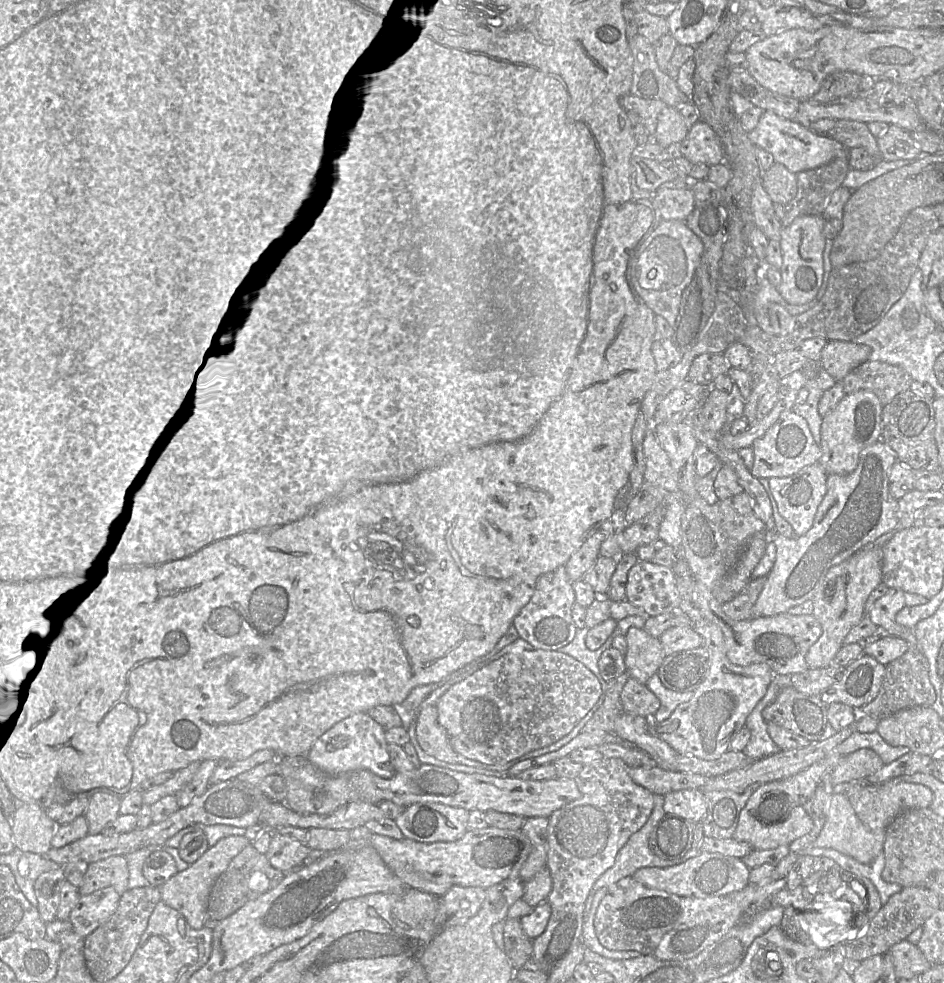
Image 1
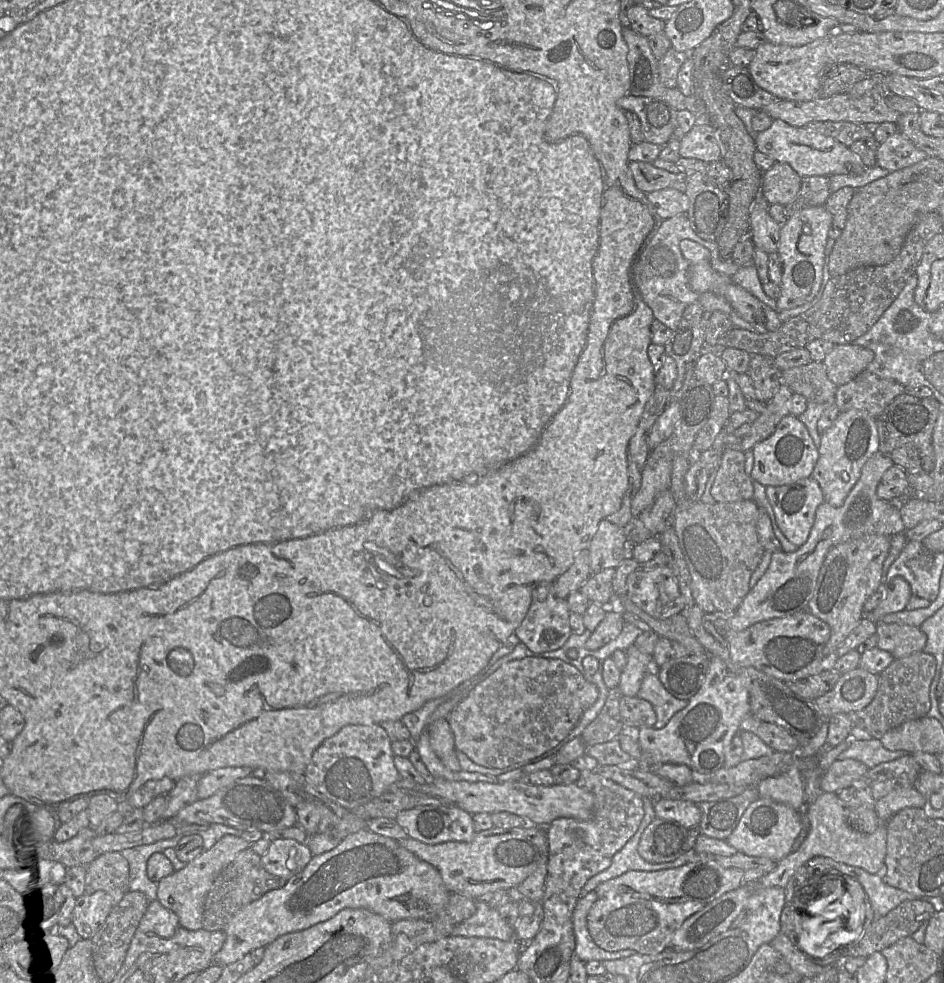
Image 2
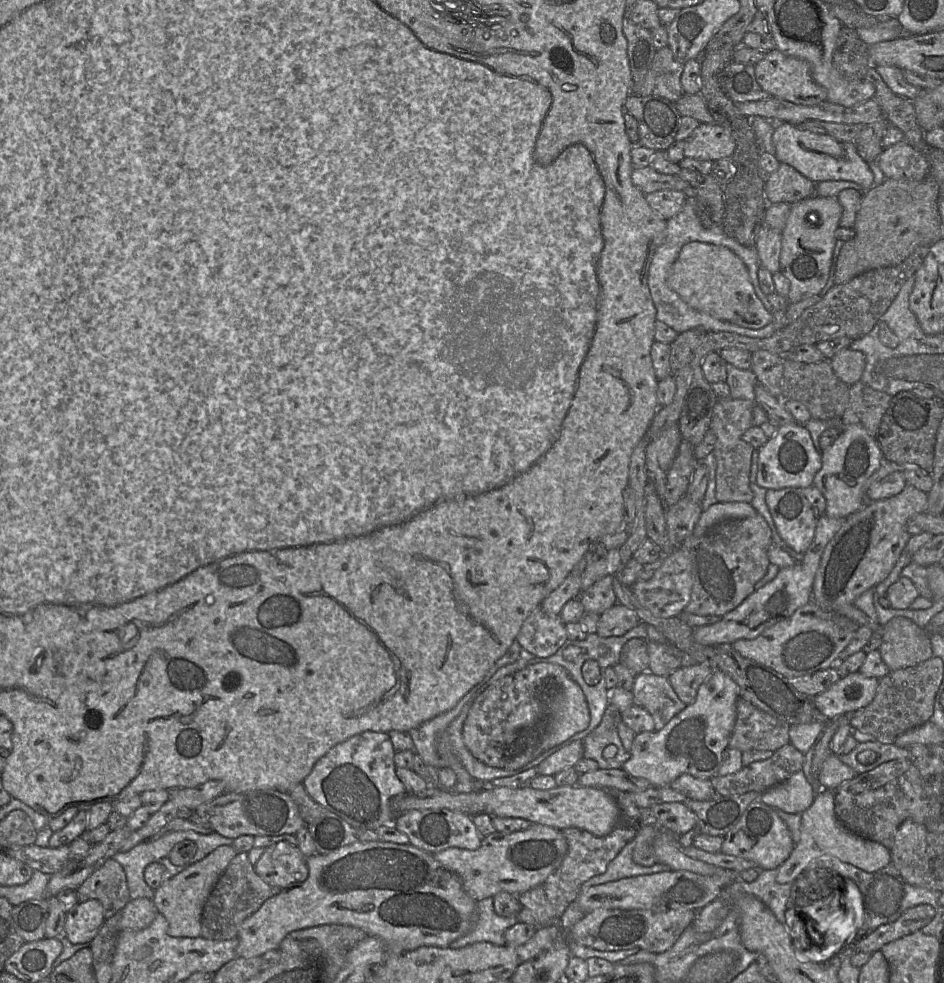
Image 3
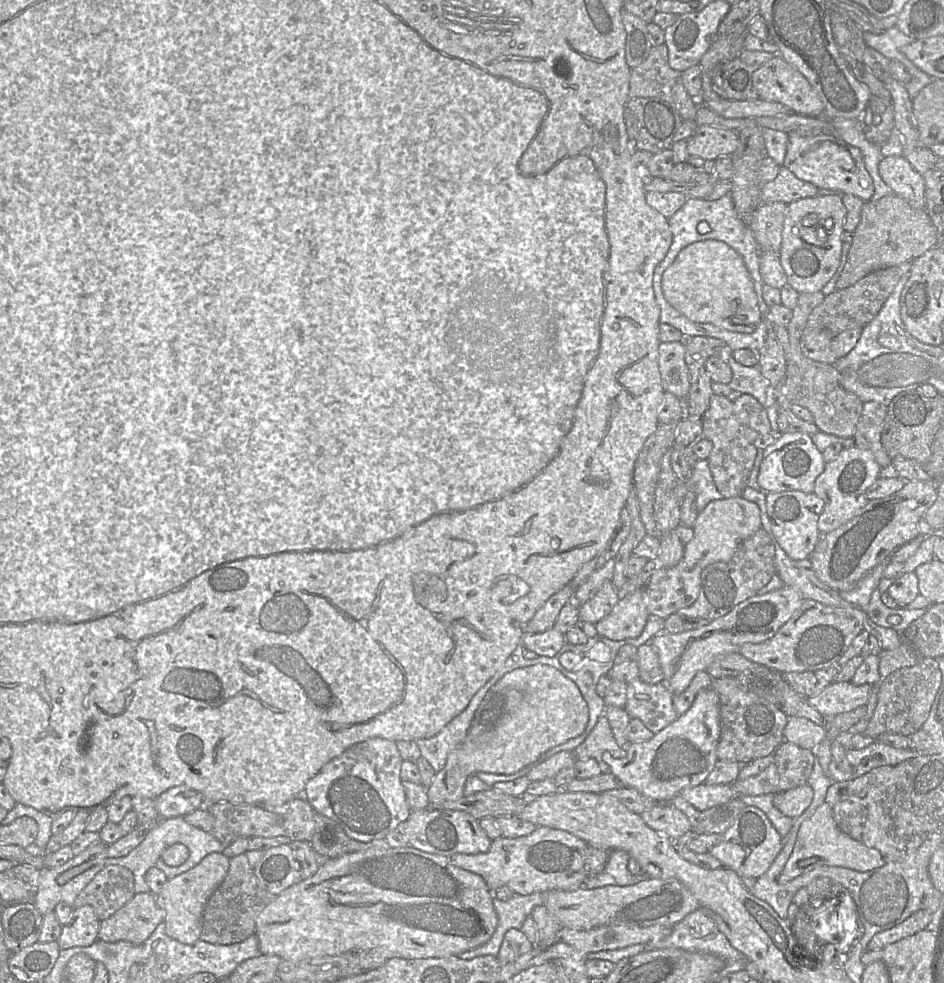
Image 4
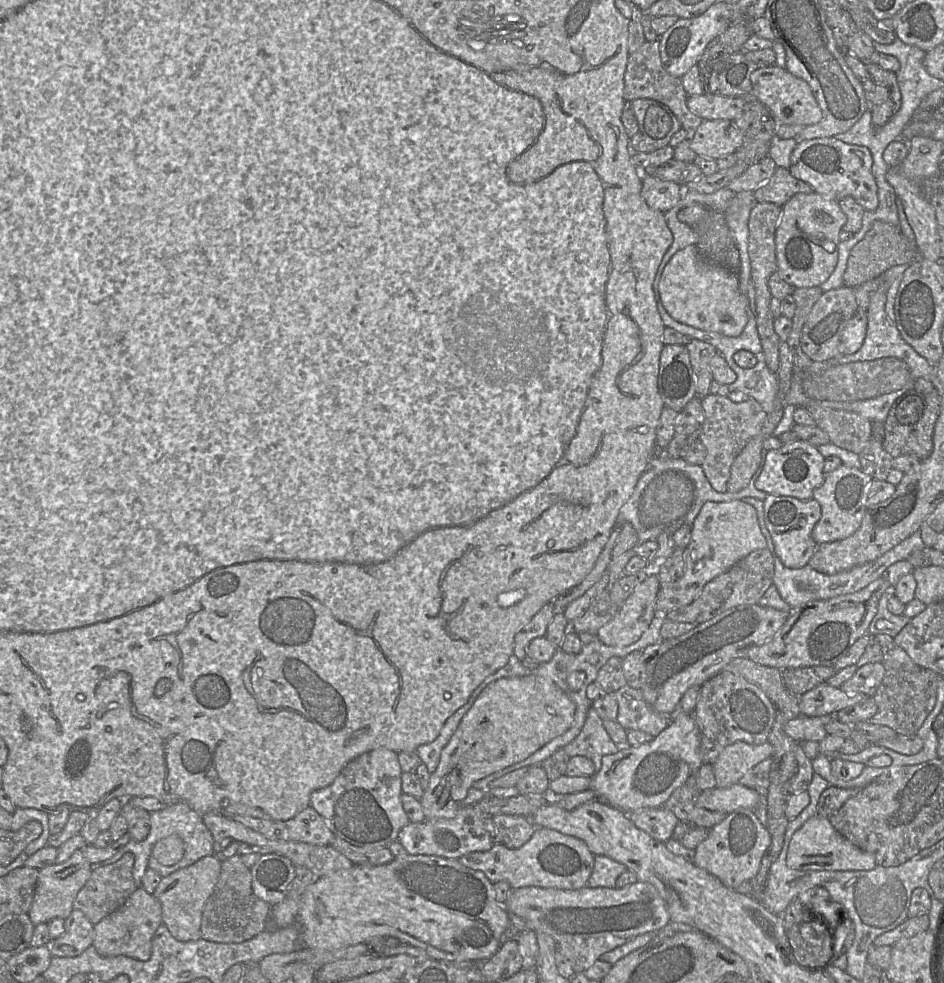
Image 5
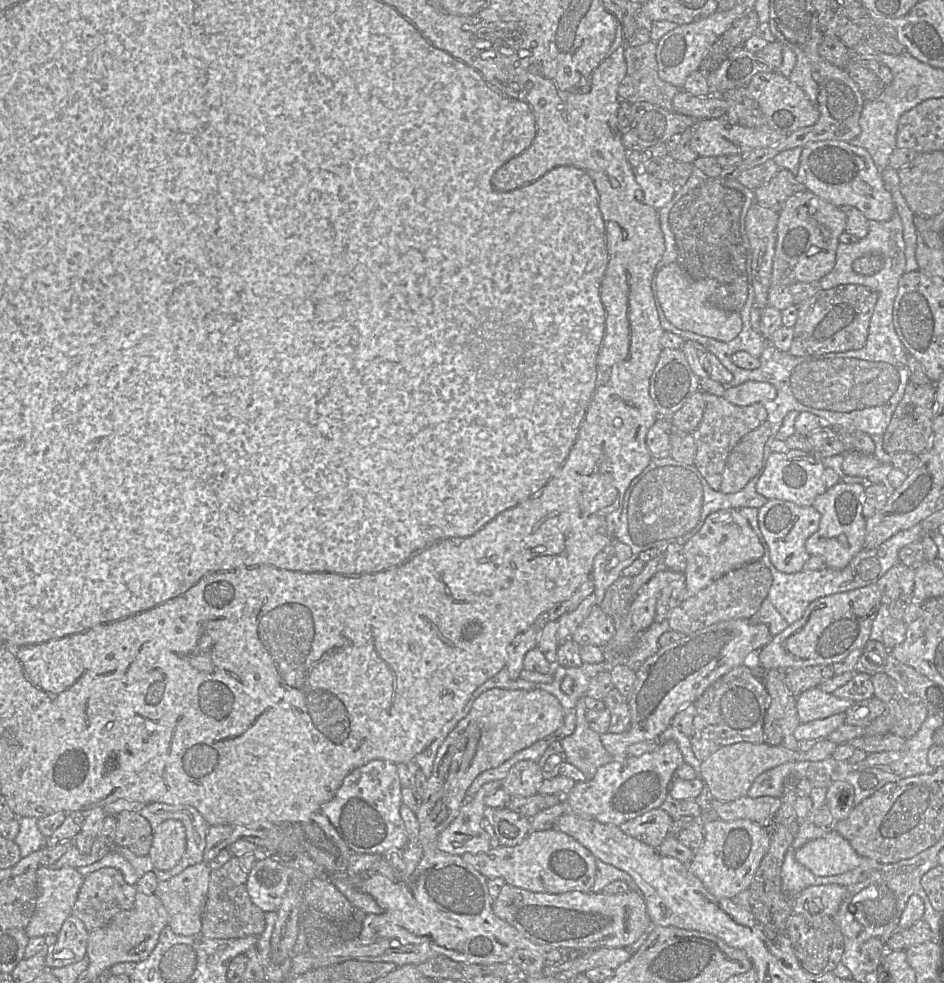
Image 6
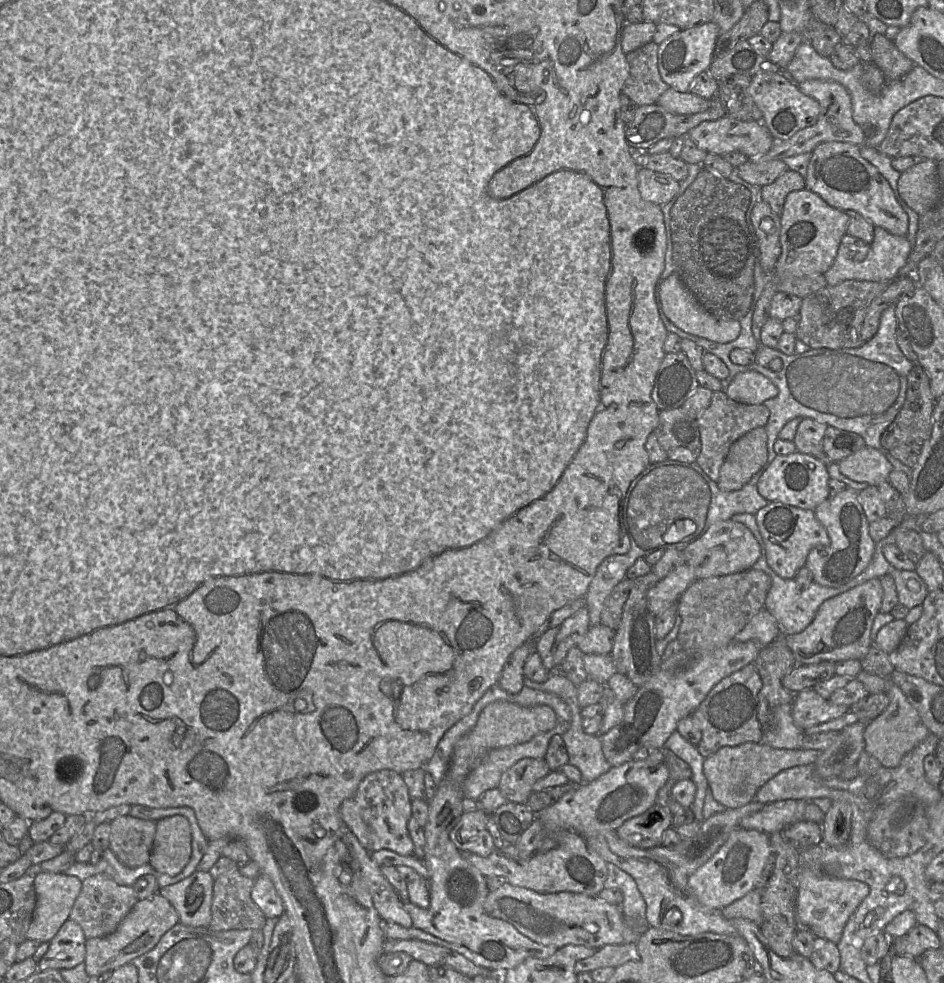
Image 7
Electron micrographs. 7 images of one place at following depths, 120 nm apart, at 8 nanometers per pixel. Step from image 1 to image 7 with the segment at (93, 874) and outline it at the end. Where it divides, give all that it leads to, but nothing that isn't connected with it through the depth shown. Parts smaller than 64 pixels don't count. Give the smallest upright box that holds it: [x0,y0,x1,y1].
[69,873,137,939]

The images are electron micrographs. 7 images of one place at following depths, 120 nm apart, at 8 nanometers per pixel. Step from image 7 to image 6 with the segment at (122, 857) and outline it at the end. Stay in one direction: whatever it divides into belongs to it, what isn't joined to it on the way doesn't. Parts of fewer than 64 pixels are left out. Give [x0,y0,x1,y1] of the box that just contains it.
[116,811,154,856]

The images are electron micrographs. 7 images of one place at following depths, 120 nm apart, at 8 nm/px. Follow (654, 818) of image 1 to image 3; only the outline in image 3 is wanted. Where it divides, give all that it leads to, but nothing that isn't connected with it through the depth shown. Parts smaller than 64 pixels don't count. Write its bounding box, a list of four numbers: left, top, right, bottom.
[581,839,672,890]

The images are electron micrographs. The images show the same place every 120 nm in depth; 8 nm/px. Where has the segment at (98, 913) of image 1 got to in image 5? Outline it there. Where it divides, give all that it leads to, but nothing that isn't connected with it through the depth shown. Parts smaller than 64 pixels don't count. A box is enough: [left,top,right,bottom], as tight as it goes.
[44,909,94,957]

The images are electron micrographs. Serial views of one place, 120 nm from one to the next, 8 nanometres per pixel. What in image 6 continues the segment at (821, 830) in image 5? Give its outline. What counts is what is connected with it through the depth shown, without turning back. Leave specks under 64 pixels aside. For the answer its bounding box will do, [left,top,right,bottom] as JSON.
[795,829,862,877]

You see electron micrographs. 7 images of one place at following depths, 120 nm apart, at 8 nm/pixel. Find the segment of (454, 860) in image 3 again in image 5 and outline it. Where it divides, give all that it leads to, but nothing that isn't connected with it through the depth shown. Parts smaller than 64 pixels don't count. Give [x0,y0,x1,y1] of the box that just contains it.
[458,827,595,890]

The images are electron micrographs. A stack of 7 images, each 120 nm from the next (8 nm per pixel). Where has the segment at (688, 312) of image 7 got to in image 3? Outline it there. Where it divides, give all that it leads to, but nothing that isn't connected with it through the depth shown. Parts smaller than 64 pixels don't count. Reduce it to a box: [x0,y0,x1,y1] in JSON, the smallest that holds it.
[667,241,773,329]

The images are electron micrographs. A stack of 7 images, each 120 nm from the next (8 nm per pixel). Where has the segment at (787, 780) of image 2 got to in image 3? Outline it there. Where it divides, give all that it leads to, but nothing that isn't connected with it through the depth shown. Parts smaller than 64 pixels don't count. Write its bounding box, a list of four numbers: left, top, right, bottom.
[760,770,816,814]

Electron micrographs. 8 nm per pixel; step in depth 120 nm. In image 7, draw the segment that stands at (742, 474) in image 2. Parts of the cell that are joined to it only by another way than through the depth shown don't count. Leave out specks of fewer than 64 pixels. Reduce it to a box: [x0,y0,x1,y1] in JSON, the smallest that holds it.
[696,390,770,483]

